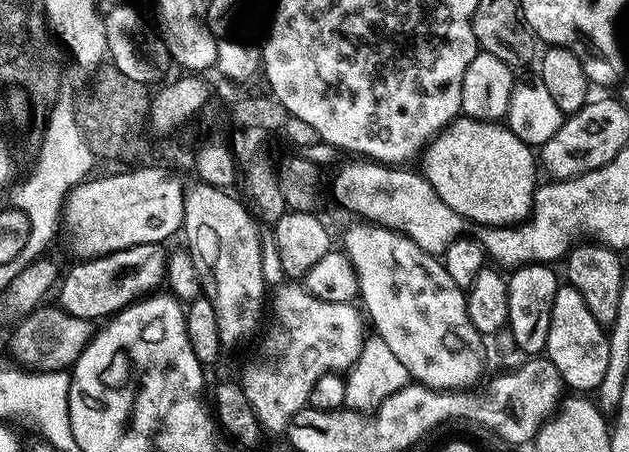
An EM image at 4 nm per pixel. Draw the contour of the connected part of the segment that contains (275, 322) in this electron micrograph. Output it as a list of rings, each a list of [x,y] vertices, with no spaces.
[[[289,280],[277,291],[271,294],[271,310],[273,315],[268,315],[267,325],[260,335],[261,343],[253,350],[249,363],[241,370],[239,385],[247,396],[249,407],[255,412],[257,419],[261,421],[262,431],[284,431],[289,418],[295,416],[295,412],[305,409],[309,405],[311,388],[324,374],[341,374],[348,371],[359,360],[361,349],[365,347],[367,322],[360,309],[356,310],[353,302],[332,302],[331,300],[319,300],[307,292],[304,285]]]

